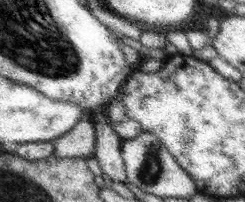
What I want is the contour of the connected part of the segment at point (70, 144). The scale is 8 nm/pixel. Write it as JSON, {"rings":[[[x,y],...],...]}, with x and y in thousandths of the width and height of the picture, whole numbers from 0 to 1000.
{"rings":[[[339,564],[339,584],[273,663],[212,693],[212,708],[224,777],[363,787],[384,762],[392,708],[376,564]]]}

